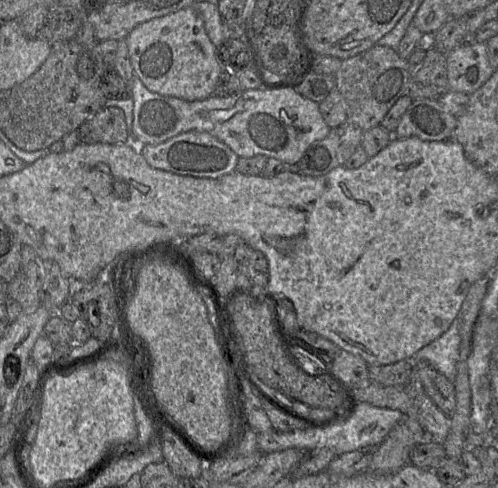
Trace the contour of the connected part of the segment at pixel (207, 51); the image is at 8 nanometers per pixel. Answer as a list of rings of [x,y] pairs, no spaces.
[[[193,6],[138,25],[126,41],[134,76],[151,92],[186,101],[204,100],[214,95],[223,65],[217,47],[206,33],[201,15]]]

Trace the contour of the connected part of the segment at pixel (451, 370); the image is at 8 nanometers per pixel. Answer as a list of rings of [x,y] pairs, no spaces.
[[[457,316],[447,331],[419,350],[413,359],[416,363],[428,363],[448,380],[454,382],[457,376],[460,344],[461,336]]]

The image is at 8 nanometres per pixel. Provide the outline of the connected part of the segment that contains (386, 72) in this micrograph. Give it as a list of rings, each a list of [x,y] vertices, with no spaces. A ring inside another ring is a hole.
[[[374,45],[370,49],[342,60],[335,75],[336,88],[345,101],[347,120],[364,132],[380,125],[395,102],[408,95],[410,73],[408,61],[388,46]]]

